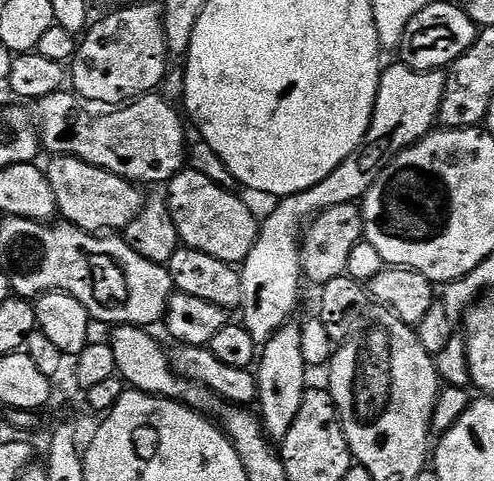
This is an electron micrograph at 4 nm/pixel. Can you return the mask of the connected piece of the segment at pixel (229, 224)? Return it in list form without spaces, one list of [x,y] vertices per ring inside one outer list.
[[[189,169],[177,171],[169,183],[165,184],[164,191],[164,202],[172,213],[179,240],[185,246],[235,265],[240,265],[248,253],[252,253],[260,219],[250,212],[250,207],[241,199],[241,194],[220,189],[220,185],[208,181],[208,177]]]

